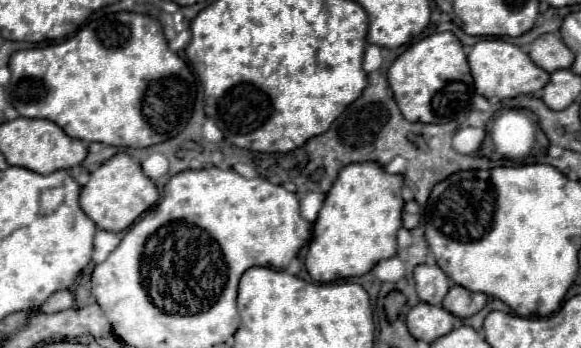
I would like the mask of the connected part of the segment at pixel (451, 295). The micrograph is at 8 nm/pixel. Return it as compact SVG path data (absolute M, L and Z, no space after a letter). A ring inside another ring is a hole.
M453 285L443 299L443 307L449 313L457 315L459 319L467 319L467 317L475 315L477 311L483 309L485 303L487 303L485 293L473 293L465 287L459 287L459 285Z

